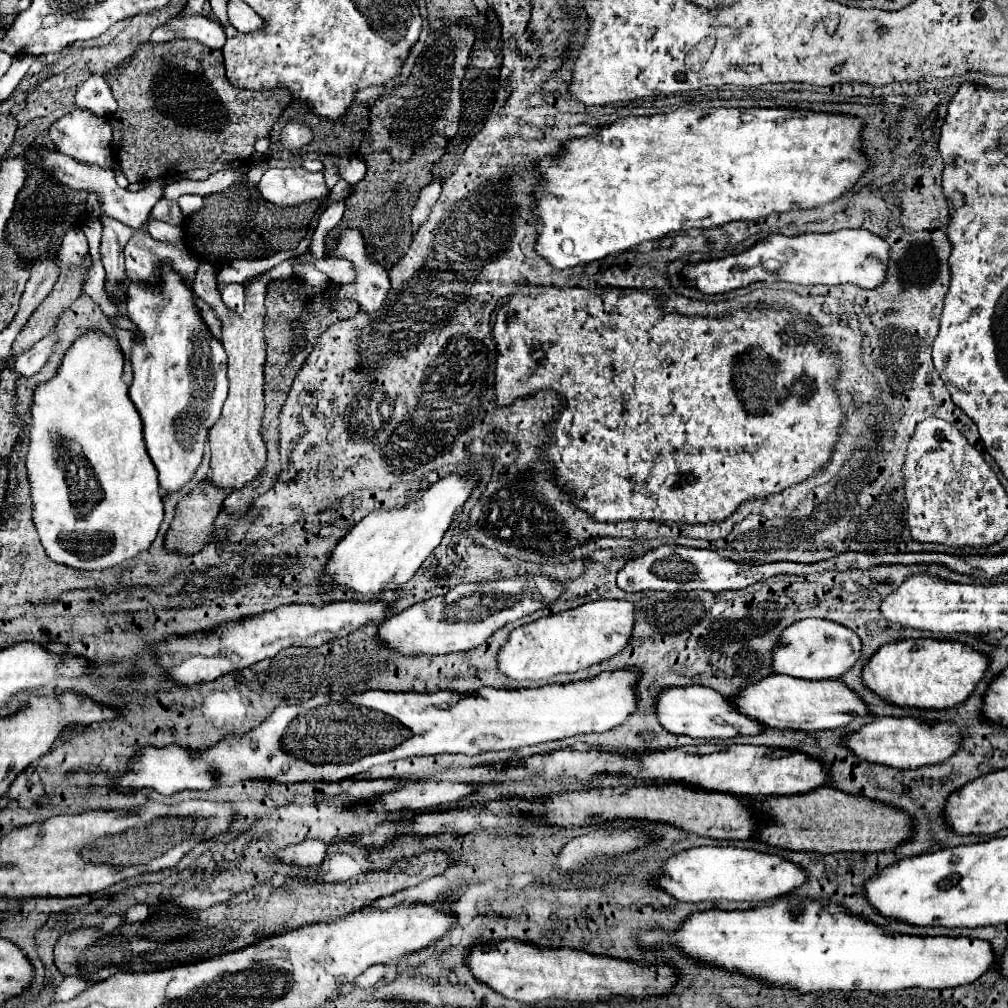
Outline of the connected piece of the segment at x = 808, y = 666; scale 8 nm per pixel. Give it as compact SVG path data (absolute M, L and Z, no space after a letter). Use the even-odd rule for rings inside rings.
M807 618L791 624L773 652L773 668L777 674L787 674L793 678L805 680L825 680L825 678L839 678L853 668L853 664L861 658L863 642L861 638L847 626L821 620L821 618Z

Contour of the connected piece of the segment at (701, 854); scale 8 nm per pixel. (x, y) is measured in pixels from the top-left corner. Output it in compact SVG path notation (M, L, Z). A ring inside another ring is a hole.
M691 848L667 860L657 884L673 898L683 902L705 900L743 900L743 898L779 898L807 882L809 874L803 866L783 856L757 852L747 848Z

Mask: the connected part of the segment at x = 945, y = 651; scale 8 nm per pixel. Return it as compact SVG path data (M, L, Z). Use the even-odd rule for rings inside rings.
M915 638L879 648L863 668L863 682L887 702L911 708L953 708L965 702L989 668L989 658L971 644L957 640Z

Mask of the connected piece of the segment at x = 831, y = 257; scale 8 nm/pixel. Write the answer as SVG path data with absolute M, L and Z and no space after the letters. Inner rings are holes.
M839 230L831 234L801 234L801 236L769 236L749 250L725 256L721 260L705 260L689 264L683 270L689 286L705 294L721 294L751 282L795 282L795 284L855 284L861 288L877 288L887 280L891 260L889 244L869 230Z

